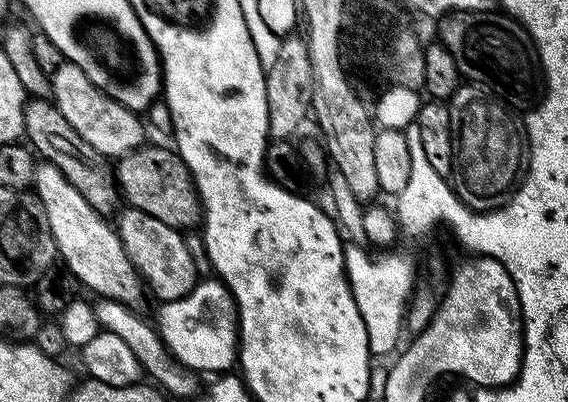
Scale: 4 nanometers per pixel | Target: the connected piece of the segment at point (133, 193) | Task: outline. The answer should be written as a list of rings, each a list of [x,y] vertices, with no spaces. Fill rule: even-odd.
[[[141,146],[119,157],[114,164],[115,185],[119,189],[119,195],[126,201],[127,207],[137,208],[150,218],[158,218],[158,222],[166,222],[166,226],[187,230],[201,223],[202,209],[200,207],[200,195],[196,192],[196,183],[192,181],[190,170],[184,165],[184,160],[171,147],[148,148]]]

